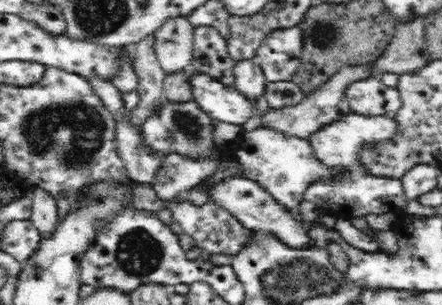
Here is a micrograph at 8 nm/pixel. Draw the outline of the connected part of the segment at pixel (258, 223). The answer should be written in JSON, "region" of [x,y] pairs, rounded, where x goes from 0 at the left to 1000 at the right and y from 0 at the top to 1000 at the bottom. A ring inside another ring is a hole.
{"region":[[[516,580],[516,587],[480,607],[471,620],[471,646],[475,646],[471,662],[520,695],[520,705],[529,708],[557,751],[609,757],[656,810],[688,810],[701,790],[701,774],[688,754],[688,741],[670,715],[661,715],[661,702],[652,689],[638,685],[638,672],[629,669],[611,636],[597,630],[584,600],[566,587]]]}

